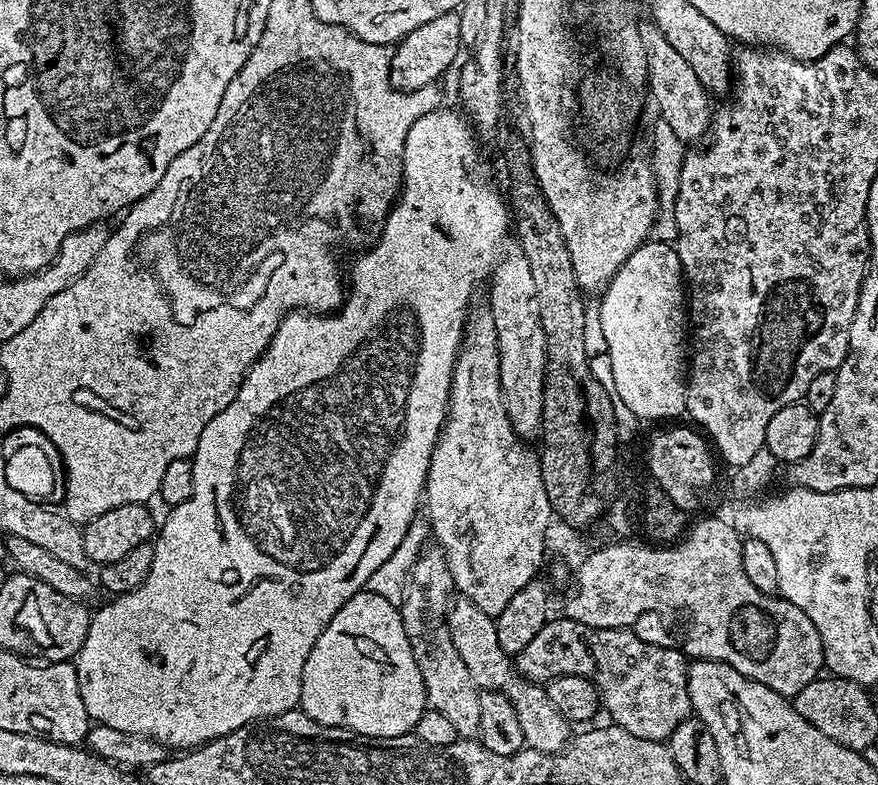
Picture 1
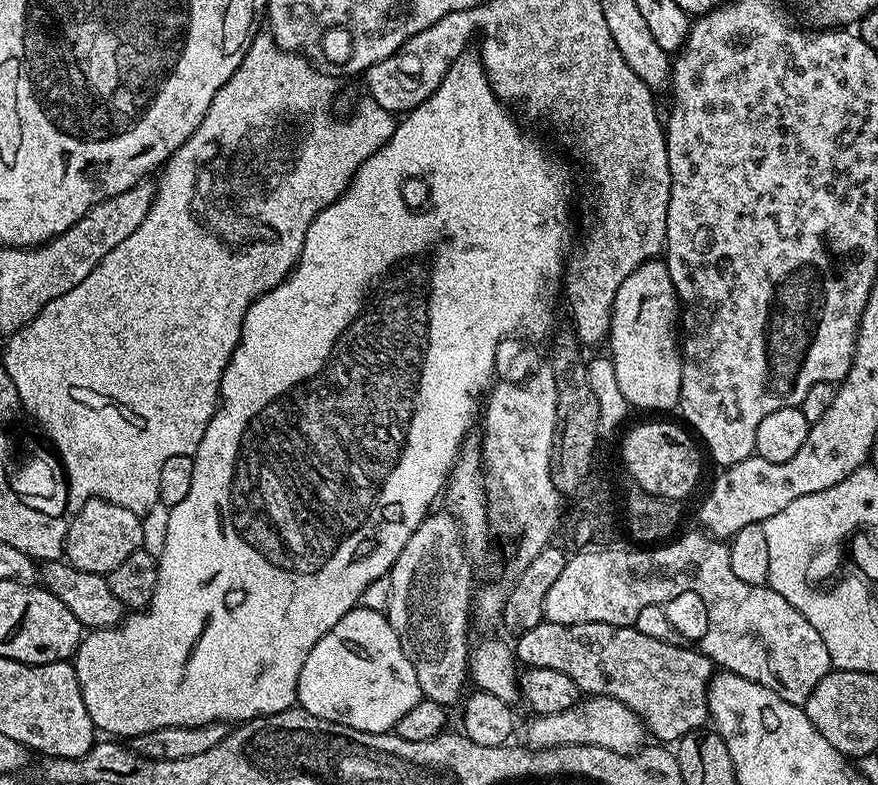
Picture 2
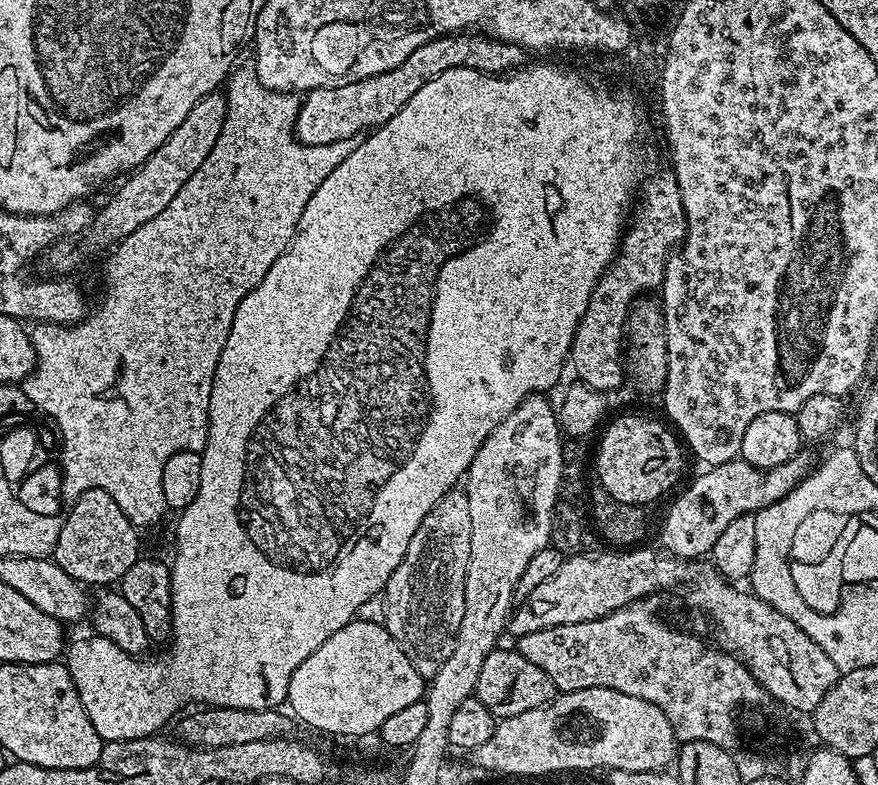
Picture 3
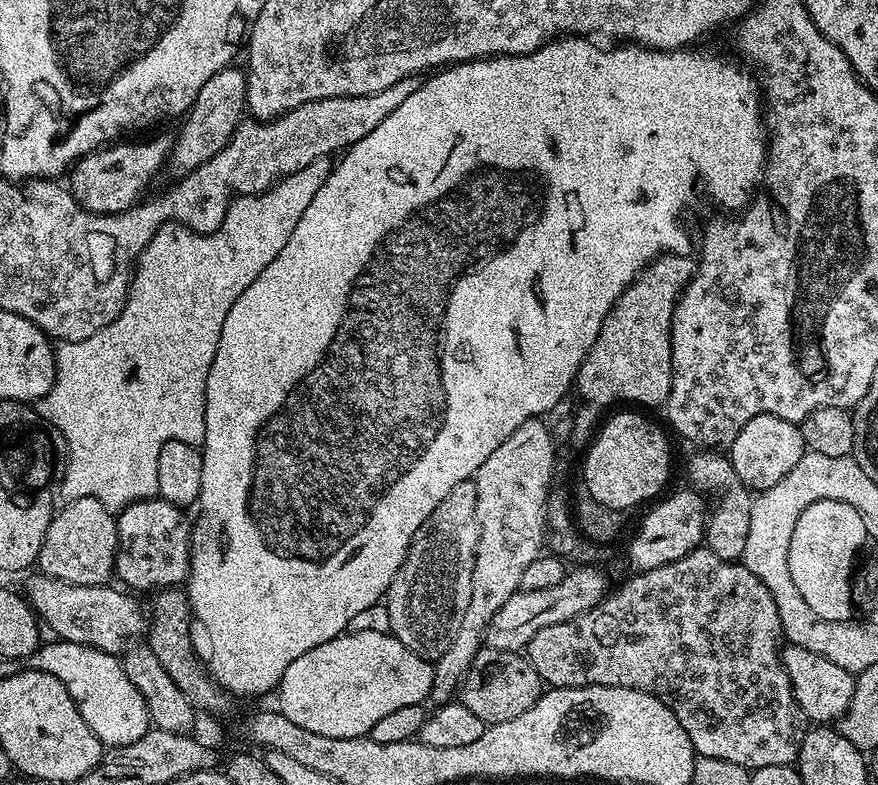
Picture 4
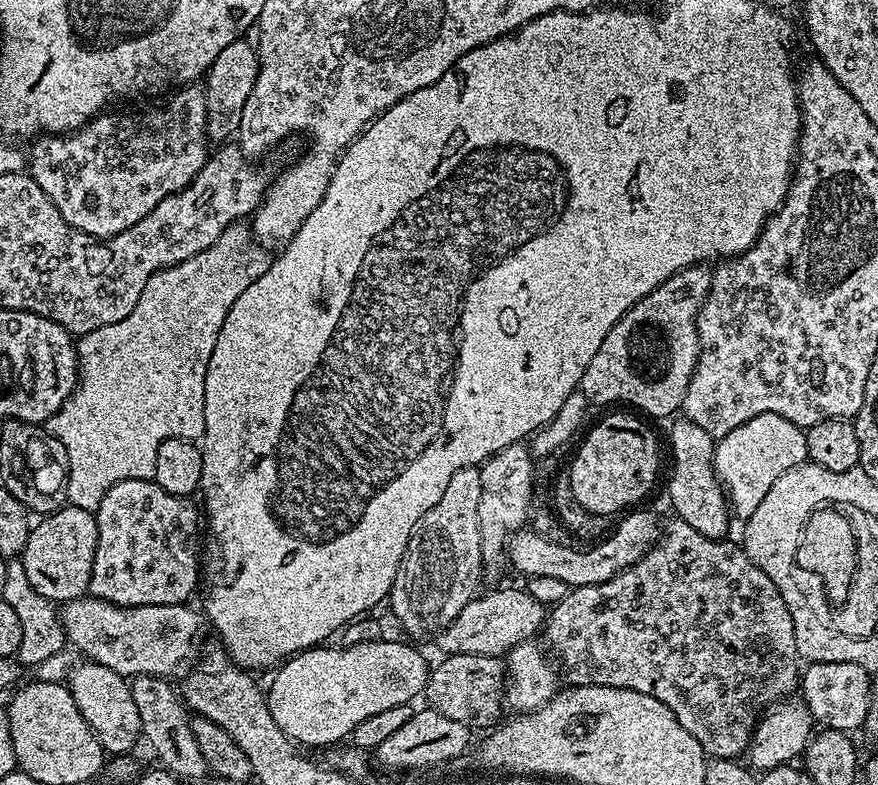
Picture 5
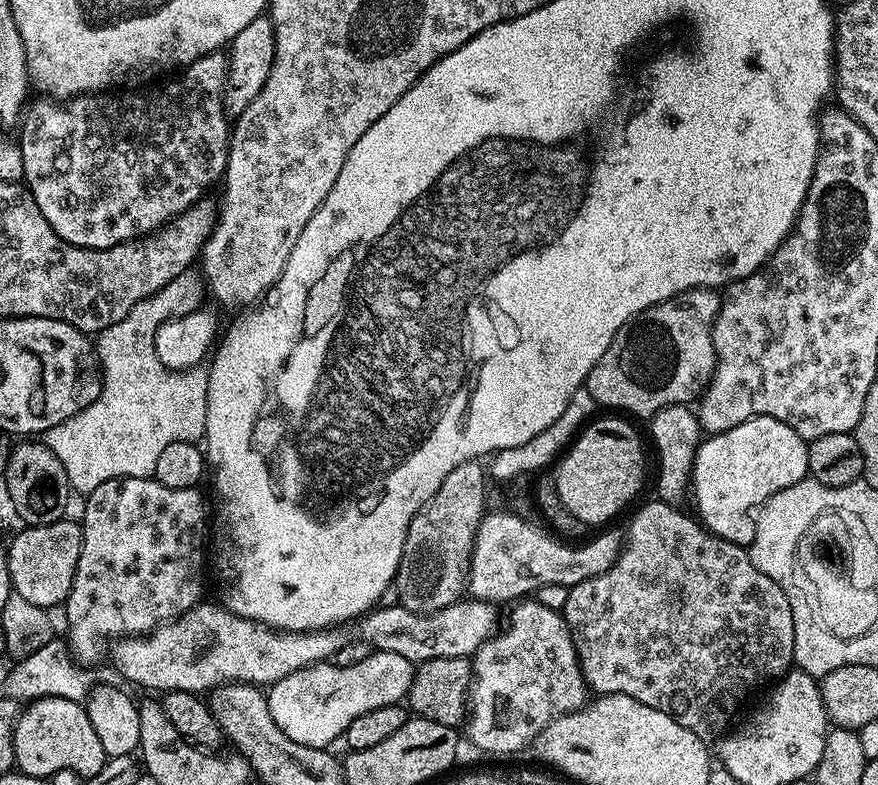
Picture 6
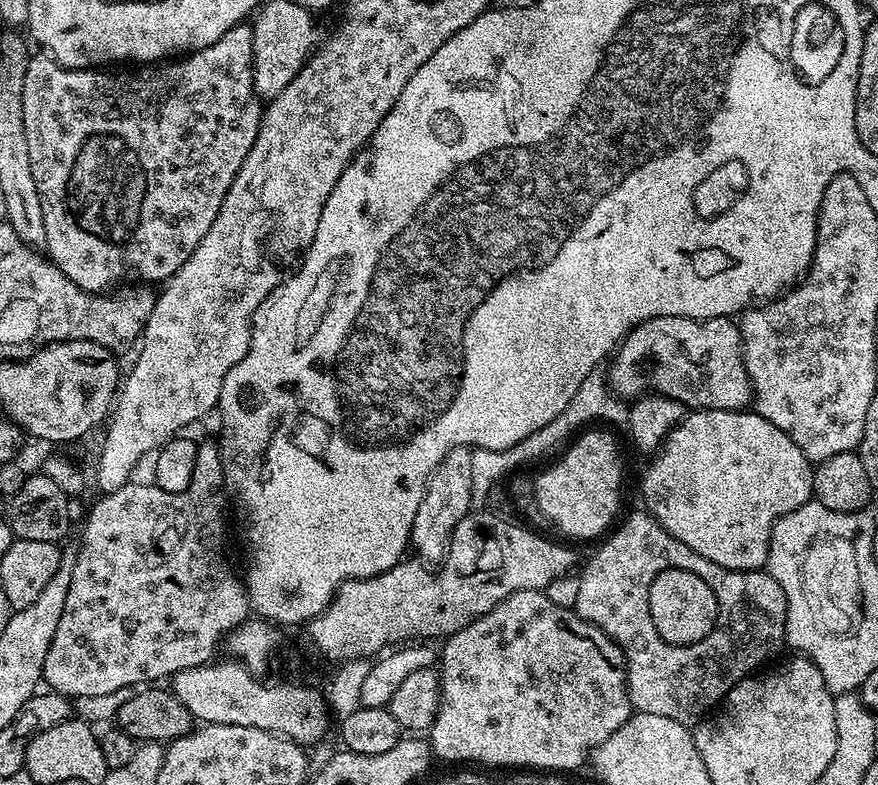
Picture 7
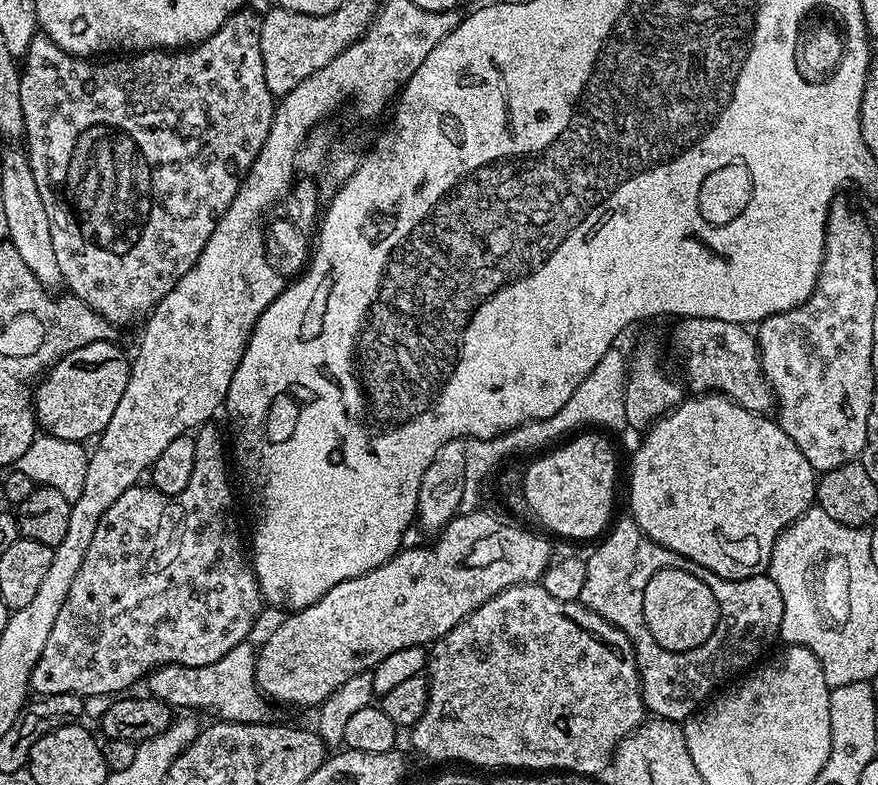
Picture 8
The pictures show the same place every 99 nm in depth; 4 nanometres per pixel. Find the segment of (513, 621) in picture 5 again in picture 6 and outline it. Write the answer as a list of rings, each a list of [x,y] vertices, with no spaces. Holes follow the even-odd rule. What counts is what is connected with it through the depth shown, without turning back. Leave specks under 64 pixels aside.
[[[461,598],[441,612],[421,614],[409,608],[376,606],[359,617],[360,636],[377,652],[402,654],[402,658],[423,662],[434,658],[471,657],[493,633],[497,609],[484,600]]]

